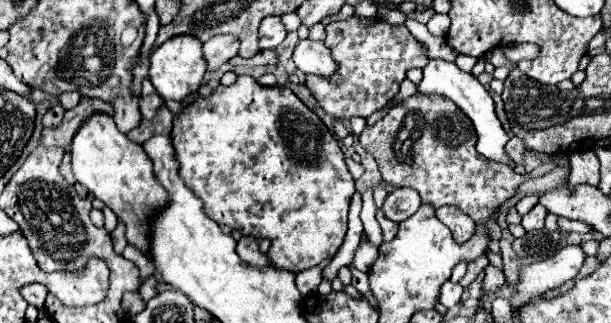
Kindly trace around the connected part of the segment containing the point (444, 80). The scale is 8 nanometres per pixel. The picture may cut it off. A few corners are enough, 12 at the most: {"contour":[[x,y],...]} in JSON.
{"contour":[[431,59],[420,93],[454,101],[478,133],[478,153],[512,165],[510,135],[490,93],[456,63]]}

